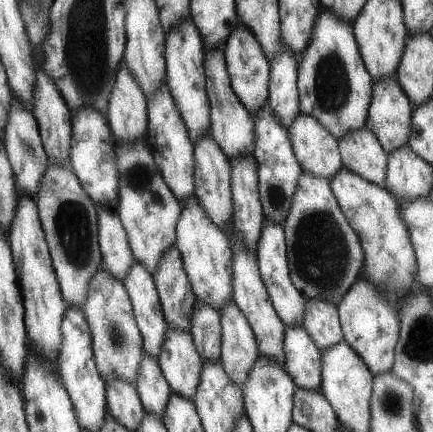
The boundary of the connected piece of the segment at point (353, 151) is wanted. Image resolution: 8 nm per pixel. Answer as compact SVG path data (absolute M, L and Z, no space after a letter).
M362 125L337 139L342 165L363 179L384 186L387 155L376 135Z

